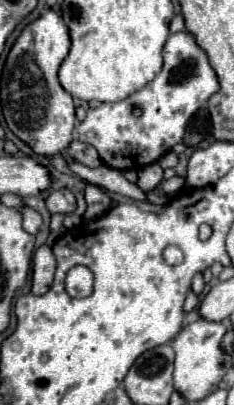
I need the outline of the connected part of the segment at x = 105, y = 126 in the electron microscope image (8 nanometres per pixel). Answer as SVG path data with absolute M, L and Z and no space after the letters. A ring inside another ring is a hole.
M188 32L172 34L164 46L162 72L128 98L90 108L86 112L86 118L78 124L78 140L90 142L98 150L106 166L120 172L138 172L170 152L174 144L182 142L192 114L214 92L218 92L216 74L210 68L204 50L196 44L194 36ZM132 104L138 104L142 108L140 118L132 116Z

